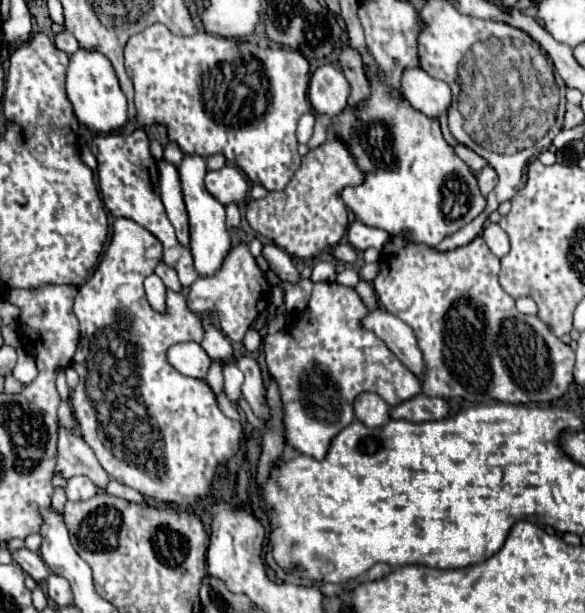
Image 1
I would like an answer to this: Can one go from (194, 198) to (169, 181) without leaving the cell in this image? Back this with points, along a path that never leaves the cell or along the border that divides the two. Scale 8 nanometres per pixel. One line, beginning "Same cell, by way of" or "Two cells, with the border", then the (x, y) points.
Two cells, with the border (178, 166), (184, 196), (184, 203), (186, 206), (186, 211), (188, 212), (189, 219), (189, 247)

